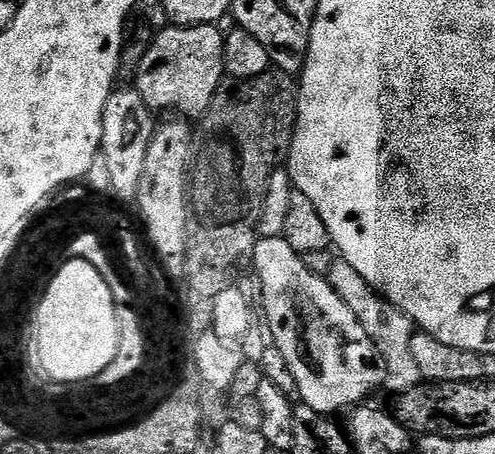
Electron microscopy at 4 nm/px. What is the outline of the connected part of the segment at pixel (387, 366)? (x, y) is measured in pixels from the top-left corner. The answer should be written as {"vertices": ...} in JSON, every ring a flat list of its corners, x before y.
{"vertices":[[336,260,332,264,328,275,328,281,333,290,352,308,356,320,368,332,372,344,378,349,380,365,384,371,385,389,394,390,395,395,403,394,406,390,411,390,413,386,423,385,424,379,420,372,420,364,416,364,416,356,412,356,412,340,416,333,414,321,402,310,398,310,392,303,386,301,380,294,375,294,374,290,352,264]]}

